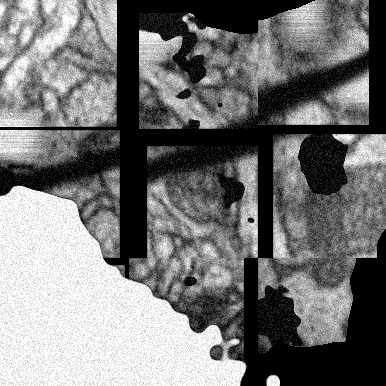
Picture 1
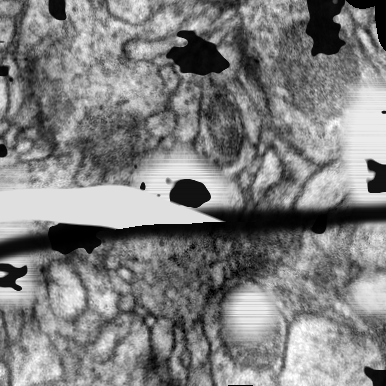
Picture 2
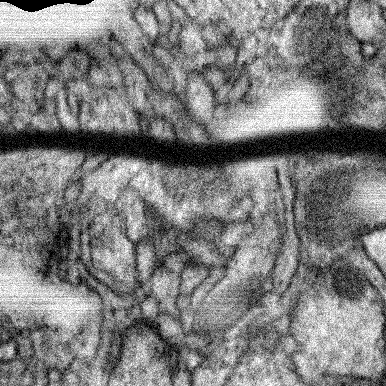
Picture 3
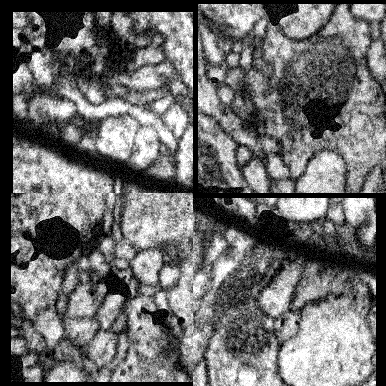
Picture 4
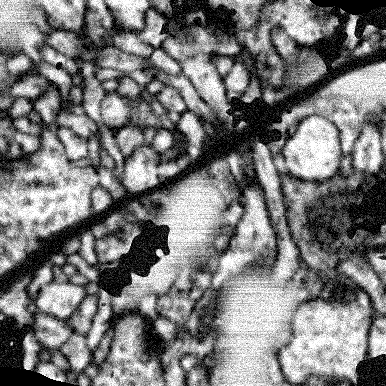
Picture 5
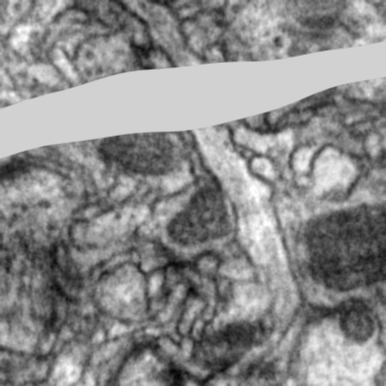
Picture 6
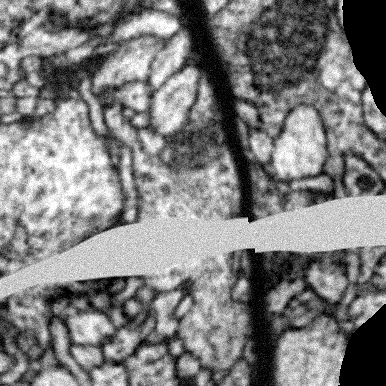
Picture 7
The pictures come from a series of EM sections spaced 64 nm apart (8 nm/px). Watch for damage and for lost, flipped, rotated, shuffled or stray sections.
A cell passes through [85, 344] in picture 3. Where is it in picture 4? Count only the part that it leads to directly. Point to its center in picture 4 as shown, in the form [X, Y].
[110, 309]

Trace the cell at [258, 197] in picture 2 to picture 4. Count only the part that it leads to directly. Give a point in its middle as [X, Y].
[254, 171]

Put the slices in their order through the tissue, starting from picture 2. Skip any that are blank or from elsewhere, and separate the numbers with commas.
2, 7, 4, 5, 3, 6, 1

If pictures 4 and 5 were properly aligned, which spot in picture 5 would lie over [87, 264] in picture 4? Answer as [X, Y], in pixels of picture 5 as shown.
[62, 264]

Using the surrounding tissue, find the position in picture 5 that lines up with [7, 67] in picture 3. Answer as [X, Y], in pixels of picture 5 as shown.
[9, 56]

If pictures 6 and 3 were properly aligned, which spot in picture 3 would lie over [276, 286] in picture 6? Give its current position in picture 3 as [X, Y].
[276, 250]

